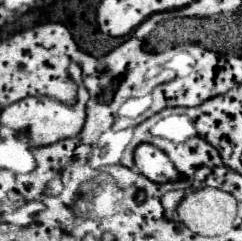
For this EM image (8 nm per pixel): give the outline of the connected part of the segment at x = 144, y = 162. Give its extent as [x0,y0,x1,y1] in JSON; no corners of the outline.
[134,143,182,183]

